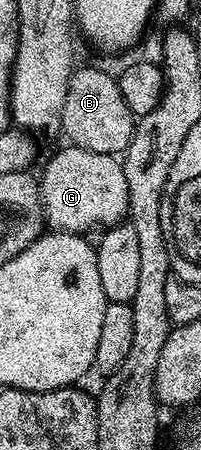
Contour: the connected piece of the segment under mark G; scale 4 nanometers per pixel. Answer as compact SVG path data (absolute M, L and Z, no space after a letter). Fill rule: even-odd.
M65 144L49 158L45 171L39 174L41 187L41 209L45 211L45 221L54 231L84 235L85 230L93 230L96 226L108 228L126 221L129 212L129 188L125 167L120 157L103 152L87 152L87 148L79 148Z

